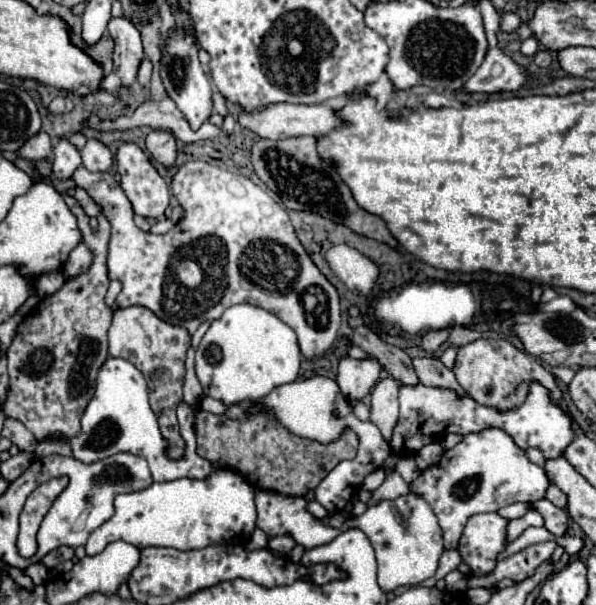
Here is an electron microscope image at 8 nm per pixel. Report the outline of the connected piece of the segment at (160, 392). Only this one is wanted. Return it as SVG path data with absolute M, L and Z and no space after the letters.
M128 306L116 308L112 326L108 330L110 342L110 356L118 356L130 360L148 382L150 390L150 408L154 410L162 436L168 440L168 456L180 458L184 452L184 442L178 434L178 420L176 420L176 406L182 402L182 384L184 384L184 358L186 350L190 348L190 334L182 326L166 324L150 308L144 306Z

